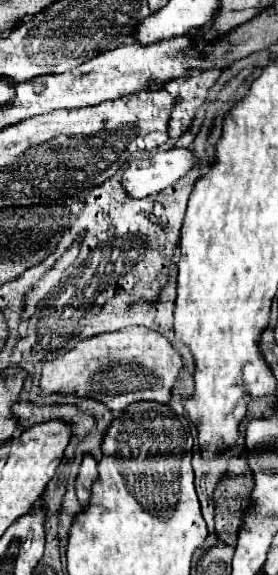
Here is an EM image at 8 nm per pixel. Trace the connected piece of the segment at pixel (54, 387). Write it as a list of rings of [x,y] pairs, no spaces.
[[[122,329],[116,333],[100,333],[82,339],[72,351],[46,361],[40,377],[40,393],[76,395],[104,403],[114,413],[120,413],[136,401],[168,403],[172,387],[184,367],[180,353],[172,343],[152,329]]]

